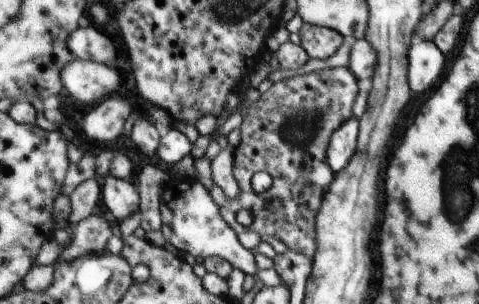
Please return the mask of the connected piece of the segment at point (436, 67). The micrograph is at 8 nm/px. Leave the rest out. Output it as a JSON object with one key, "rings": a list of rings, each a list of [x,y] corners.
{"rings":[[[415,38],[410,50],[410,85],[417,94],[433,88],[445,70],[445,55],[433,41]]]}

